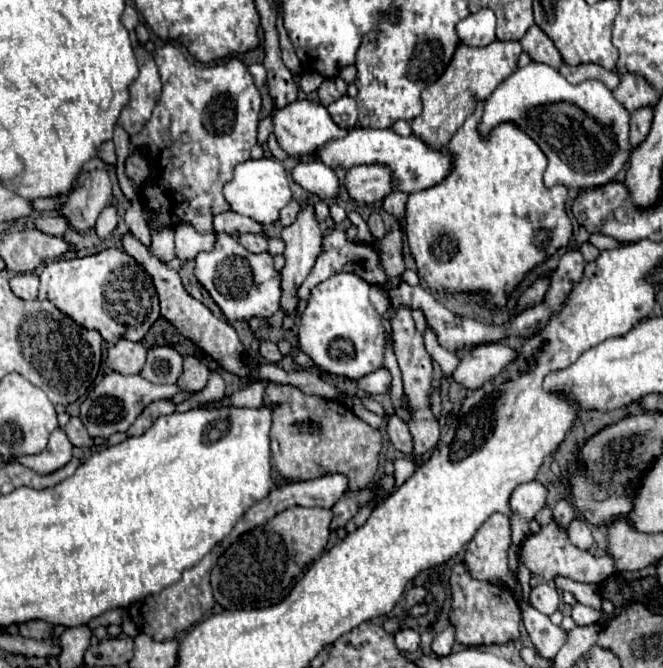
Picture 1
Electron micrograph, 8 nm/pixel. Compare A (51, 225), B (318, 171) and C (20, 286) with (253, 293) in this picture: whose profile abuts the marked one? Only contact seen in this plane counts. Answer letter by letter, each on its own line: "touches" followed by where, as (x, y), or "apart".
A: apart
B: apart
C: apart

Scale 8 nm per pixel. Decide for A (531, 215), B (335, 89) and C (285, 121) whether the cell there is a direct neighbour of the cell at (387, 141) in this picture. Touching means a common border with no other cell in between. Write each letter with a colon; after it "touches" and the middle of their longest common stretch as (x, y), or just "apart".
A: touches (442, 180)
B: apart
C: touches (328, 141)

